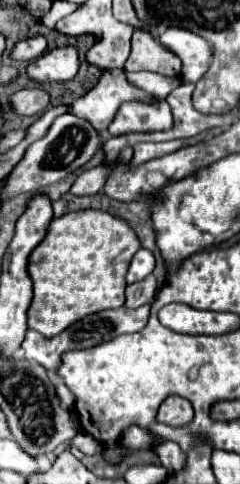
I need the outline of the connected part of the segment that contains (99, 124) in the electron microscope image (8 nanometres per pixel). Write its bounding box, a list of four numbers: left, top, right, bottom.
[70,69,156,133]

